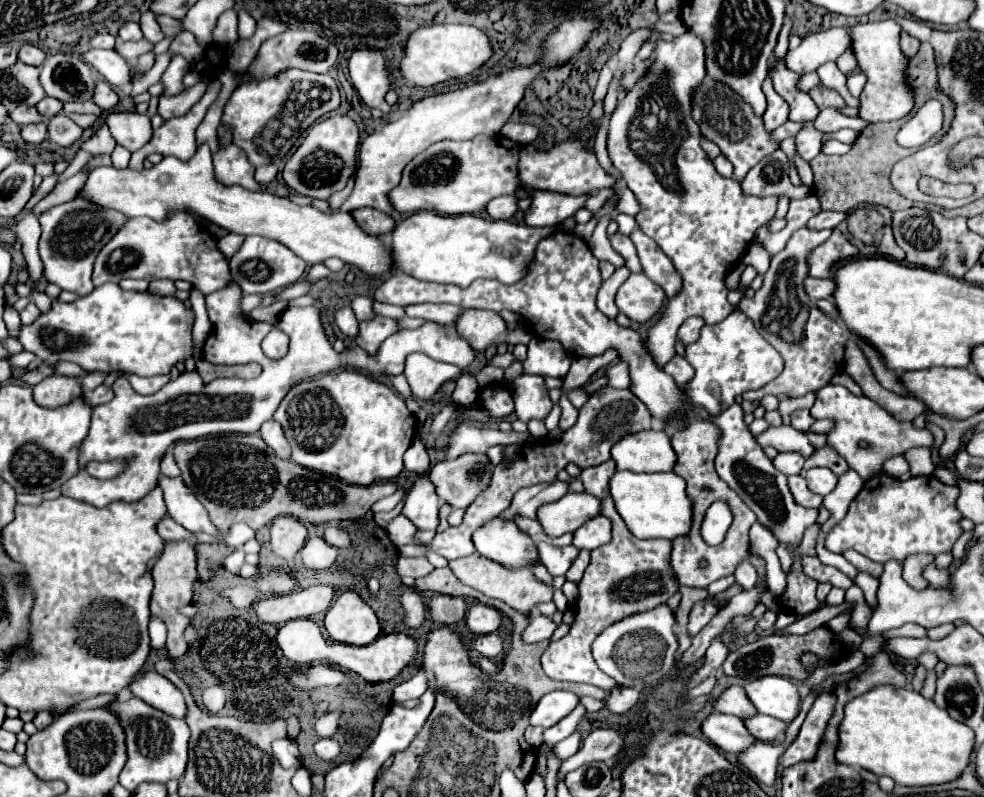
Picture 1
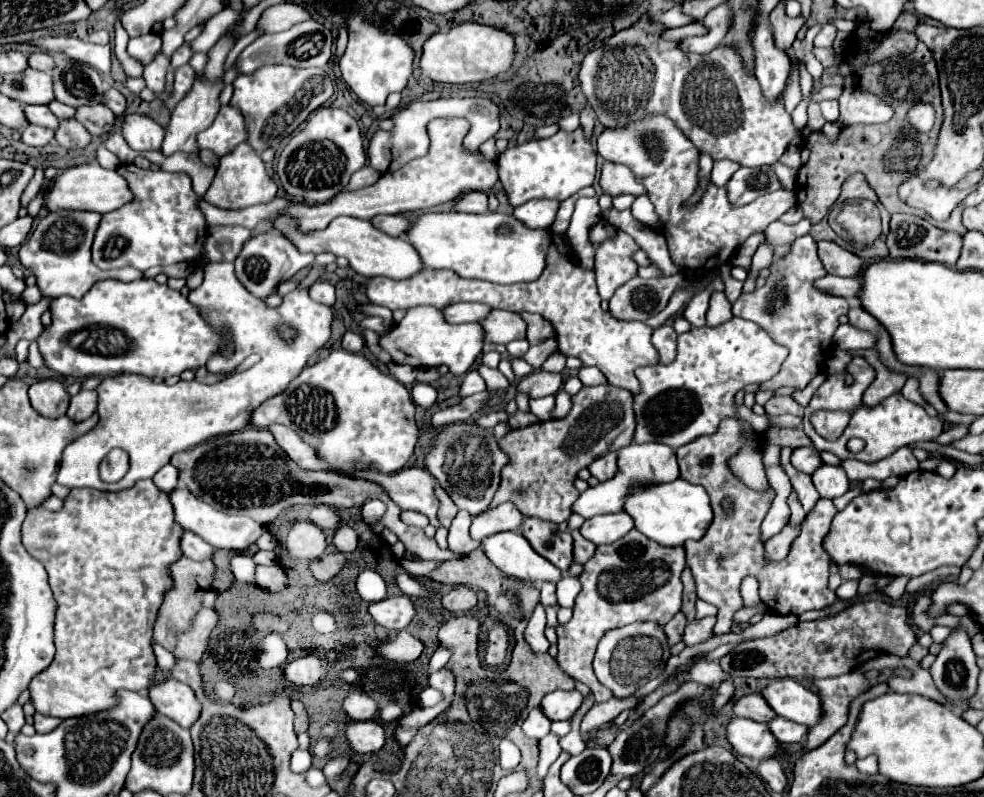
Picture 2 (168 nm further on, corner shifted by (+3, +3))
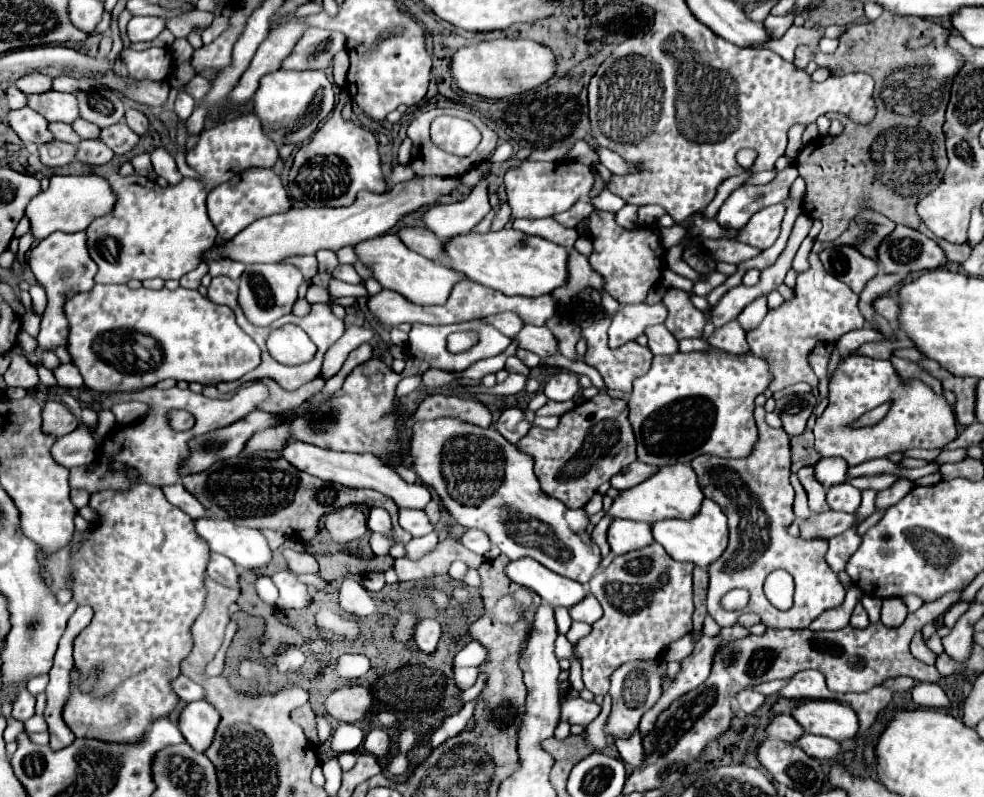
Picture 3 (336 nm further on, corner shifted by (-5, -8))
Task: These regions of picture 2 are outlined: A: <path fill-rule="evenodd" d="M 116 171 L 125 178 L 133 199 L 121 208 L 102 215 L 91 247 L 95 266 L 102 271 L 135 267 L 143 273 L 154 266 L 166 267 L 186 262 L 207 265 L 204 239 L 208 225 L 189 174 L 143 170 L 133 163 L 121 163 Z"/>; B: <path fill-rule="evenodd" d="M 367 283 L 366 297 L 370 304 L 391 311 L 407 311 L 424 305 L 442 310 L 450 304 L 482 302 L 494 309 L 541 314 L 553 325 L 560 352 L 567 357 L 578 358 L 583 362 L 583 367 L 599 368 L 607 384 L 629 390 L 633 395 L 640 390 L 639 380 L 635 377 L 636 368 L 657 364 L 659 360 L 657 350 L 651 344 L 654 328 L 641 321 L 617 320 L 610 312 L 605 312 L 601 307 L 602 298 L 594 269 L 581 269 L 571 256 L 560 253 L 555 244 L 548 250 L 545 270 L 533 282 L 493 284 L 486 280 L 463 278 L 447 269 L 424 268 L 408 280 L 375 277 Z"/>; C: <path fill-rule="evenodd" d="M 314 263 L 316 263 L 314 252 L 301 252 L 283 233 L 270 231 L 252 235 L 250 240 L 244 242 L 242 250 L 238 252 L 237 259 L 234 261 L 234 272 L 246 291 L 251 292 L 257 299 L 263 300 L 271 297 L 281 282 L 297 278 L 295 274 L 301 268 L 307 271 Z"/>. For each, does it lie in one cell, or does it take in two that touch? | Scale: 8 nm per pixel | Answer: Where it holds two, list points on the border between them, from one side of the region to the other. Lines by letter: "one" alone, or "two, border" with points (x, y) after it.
A: one
B: one
C: one

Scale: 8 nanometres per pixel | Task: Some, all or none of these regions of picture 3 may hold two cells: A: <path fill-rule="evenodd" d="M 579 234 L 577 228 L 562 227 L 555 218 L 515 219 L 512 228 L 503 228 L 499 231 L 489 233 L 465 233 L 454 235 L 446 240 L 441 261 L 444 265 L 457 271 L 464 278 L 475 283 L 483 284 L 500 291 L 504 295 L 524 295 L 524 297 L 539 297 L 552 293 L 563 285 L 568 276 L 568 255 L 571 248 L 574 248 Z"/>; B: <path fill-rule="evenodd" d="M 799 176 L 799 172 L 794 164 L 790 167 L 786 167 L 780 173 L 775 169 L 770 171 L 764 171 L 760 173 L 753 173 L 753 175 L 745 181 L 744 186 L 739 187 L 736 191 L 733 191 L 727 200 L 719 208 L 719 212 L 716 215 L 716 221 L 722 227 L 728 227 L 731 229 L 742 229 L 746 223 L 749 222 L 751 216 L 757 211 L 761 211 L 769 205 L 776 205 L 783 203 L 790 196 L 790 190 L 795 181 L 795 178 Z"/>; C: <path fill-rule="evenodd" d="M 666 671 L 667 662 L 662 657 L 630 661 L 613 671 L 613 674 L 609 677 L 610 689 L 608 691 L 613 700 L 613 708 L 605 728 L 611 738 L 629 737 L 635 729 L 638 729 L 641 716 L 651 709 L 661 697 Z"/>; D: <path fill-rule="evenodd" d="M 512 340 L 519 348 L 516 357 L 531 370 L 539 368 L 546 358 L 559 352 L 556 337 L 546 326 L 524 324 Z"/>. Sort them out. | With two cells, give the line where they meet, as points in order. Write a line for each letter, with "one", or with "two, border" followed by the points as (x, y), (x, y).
A: two, border (511, 228), (547, 238), (569, 250)
B: two, border (779, 173), (765, 184), (750, 184), (748, 182), (744, 184)
C: one
D: two, border (519, 349), (530, 350), (542, 361)

